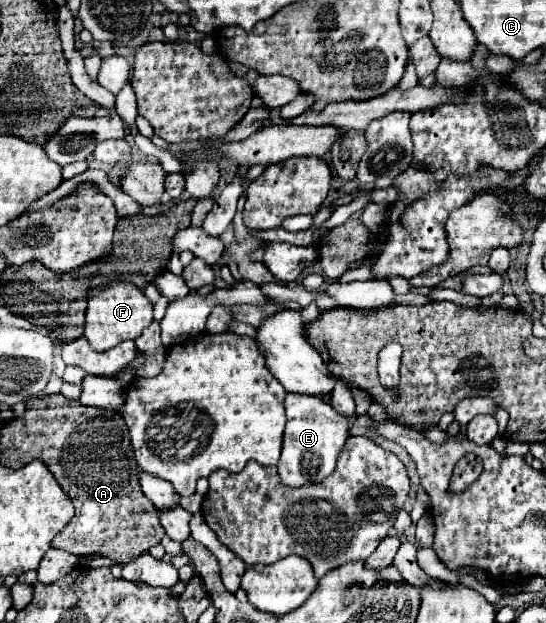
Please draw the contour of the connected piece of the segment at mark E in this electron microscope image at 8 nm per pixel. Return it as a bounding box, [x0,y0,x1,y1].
[277,393,349,489]

